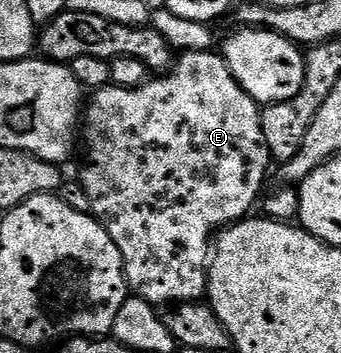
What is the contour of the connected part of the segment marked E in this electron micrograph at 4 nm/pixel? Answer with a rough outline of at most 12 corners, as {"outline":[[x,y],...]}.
{"outline":[[217,51],[84,108],[80,183],[149,304],[207,295],[272,167]]}

